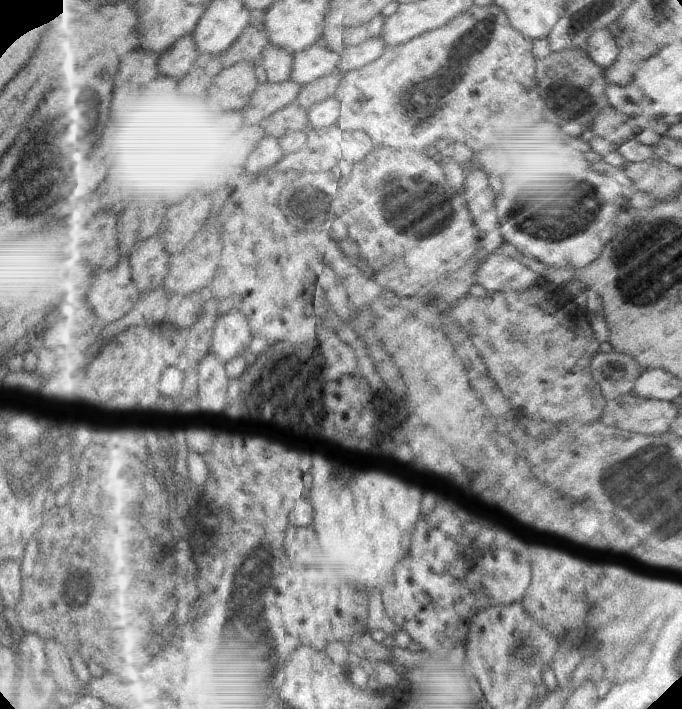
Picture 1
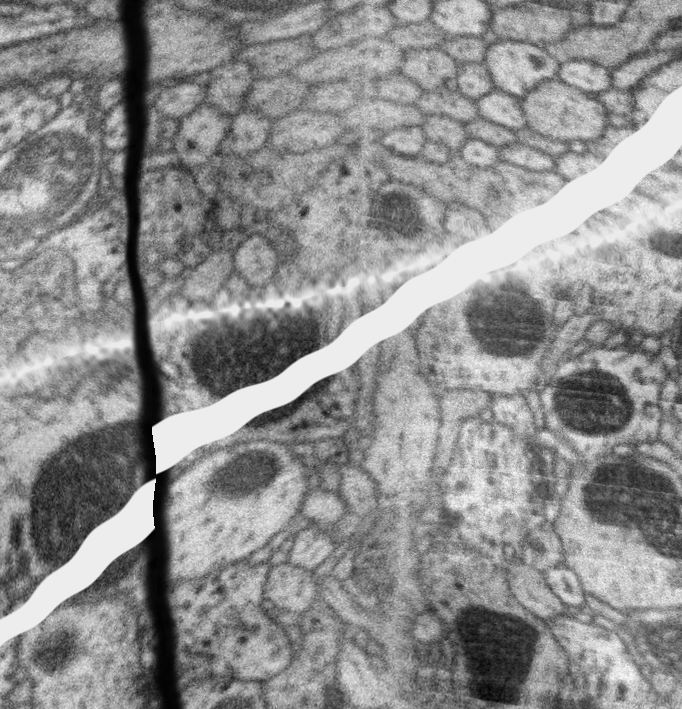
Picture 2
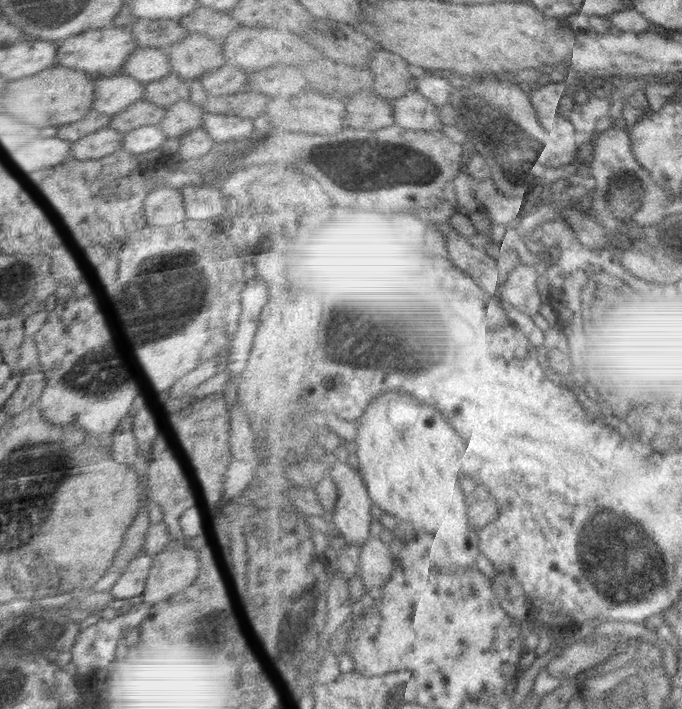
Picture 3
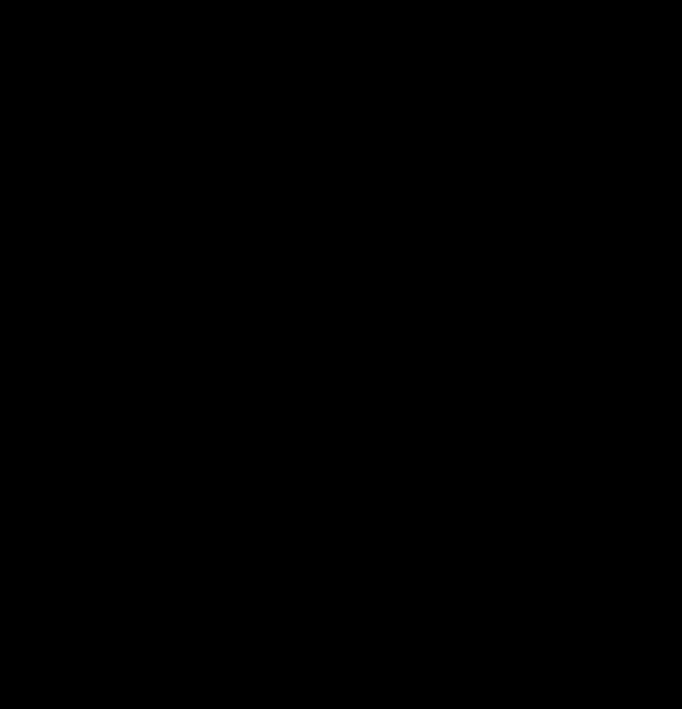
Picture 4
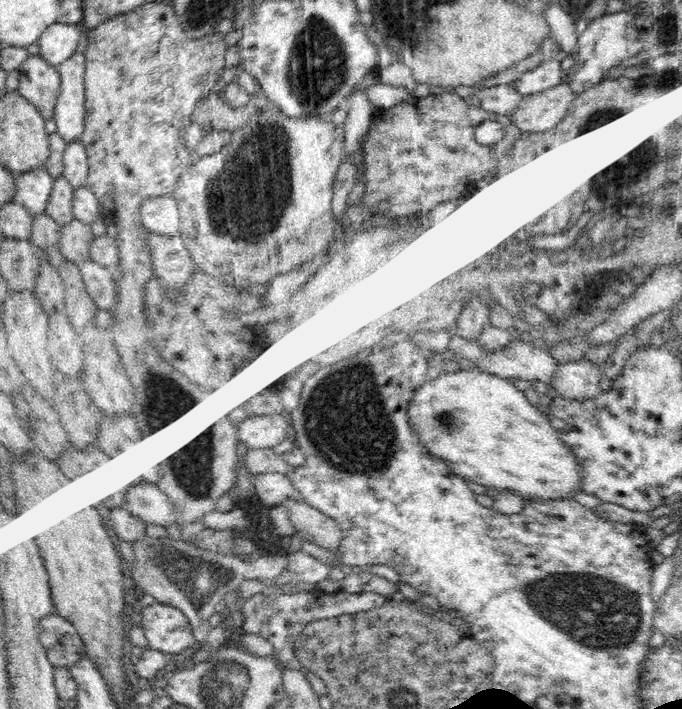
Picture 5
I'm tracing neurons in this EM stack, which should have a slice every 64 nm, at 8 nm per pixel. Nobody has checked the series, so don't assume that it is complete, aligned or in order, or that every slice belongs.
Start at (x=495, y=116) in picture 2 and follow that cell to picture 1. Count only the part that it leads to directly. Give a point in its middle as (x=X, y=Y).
(x=317, y=60)

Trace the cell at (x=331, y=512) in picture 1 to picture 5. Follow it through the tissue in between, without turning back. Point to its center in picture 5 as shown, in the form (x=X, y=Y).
(x=483, y=427)

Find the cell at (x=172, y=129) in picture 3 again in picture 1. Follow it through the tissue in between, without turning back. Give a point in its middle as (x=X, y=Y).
(x=294, y=115)

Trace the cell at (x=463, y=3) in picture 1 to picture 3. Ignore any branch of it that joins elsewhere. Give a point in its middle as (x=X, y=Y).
(x=41, y=152)

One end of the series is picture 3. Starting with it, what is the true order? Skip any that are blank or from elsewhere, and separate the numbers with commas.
3, 5, 2, 1

